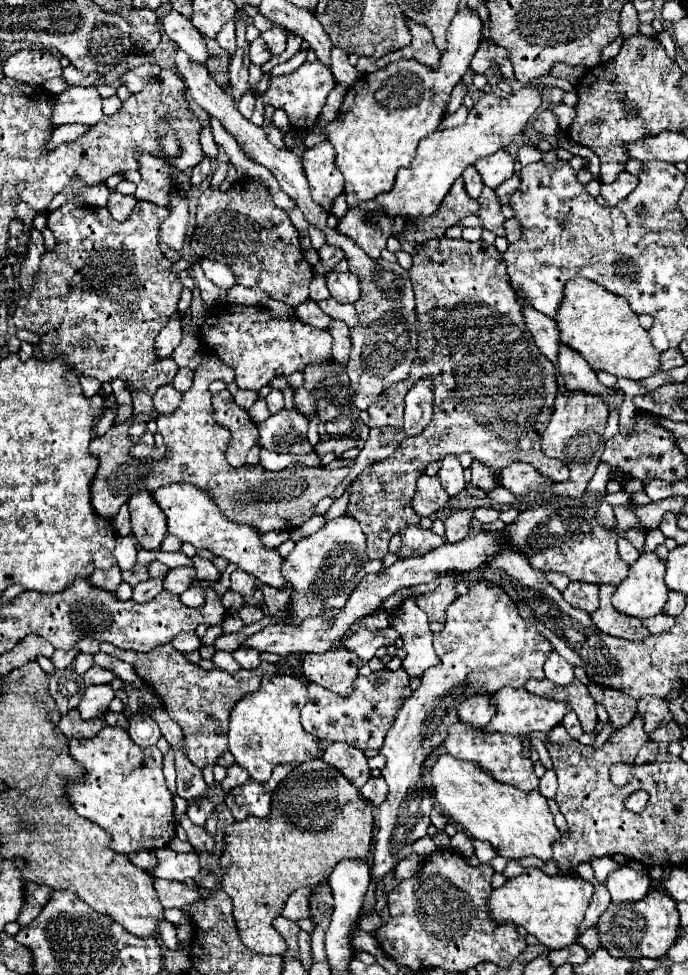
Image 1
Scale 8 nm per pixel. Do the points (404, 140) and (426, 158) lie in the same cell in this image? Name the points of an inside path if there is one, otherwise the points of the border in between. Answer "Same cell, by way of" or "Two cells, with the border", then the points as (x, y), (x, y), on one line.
Two cells, with the border (373, 200), (378, 194), (383, 194), (393, 188), (397, 171), (400, 168), (410, 166), (412, 160), (416, 157), (419, 143), (438, 129)

